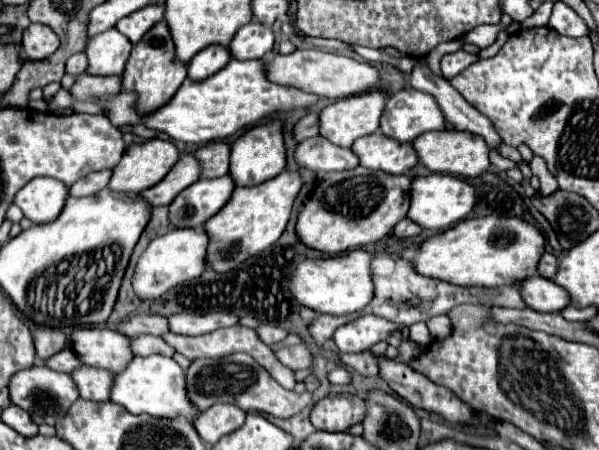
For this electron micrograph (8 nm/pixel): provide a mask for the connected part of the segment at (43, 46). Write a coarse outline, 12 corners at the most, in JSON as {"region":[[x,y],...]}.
{"region":[[30,24],[22,48],[30,60],[54,54],[60,38],[48,26]]}

